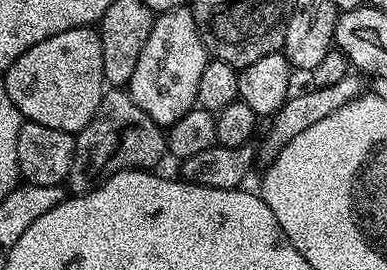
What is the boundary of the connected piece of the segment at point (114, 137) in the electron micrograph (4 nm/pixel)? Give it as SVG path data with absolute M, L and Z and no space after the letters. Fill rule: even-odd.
M107 89L100 100L100 111L75 137L68 179L71 195L95 190L104 180L121 170L153 171L157 167L154 165L167 157L163 127L157 126L152 116L143 112L125 89Z

